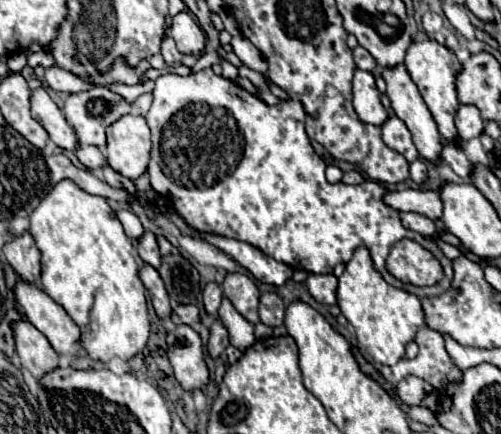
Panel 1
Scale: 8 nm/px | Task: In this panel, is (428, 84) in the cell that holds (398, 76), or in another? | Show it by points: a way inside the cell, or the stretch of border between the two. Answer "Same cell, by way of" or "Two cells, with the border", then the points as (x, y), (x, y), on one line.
Two cells, with the border (404, 63), (413, 82), (415, 82), (419, 89), (423, 102), (425, 102), (429, 112), (433, 115), (442, 139)

